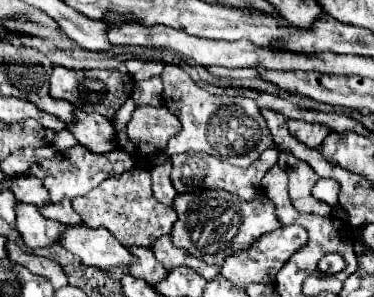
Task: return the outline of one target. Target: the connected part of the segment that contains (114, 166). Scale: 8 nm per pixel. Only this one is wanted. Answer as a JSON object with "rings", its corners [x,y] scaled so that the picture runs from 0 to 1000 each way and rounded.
{"rings":[[[195,492],[174,512],[152,512],[147,532],[88,552],[78,586],[110,599],[115,626],[131,640],[136,653],[136,680],[163,680],[168,667],[206,667],[206,660],[227,660],[238,640],[249,640],[254,626],[265,626],[281,599],[297,593],[324,593],[329,579],[340,579],[345,566],[356,566],[361,532],[345,532],[345,519],[324,519],[324,505],[302,505],[286,519],[249,519],[222,492]]]}

